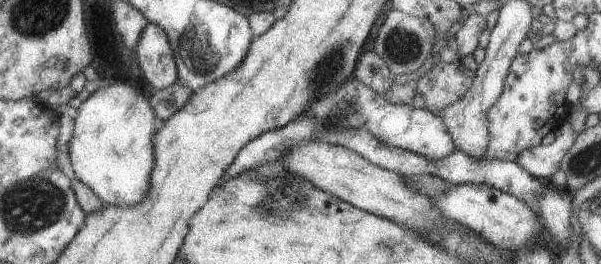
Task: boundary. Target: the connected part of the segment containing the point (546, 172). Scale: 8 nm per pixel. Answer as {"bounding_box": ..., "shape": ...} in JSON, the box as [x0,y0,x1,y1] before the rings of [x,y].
{"bounding_box":[515,120,575,183],"shape":[[[565,120],[557,128],[554,128],[554,139],[548,145],[537,145],[523,150],[515,162],[519,168],[523,168],[527,174],[534,176],[546,183],[551,174],[560,169],[560,162],[575,142],[575,130],[571,128],[569,120]]]}

